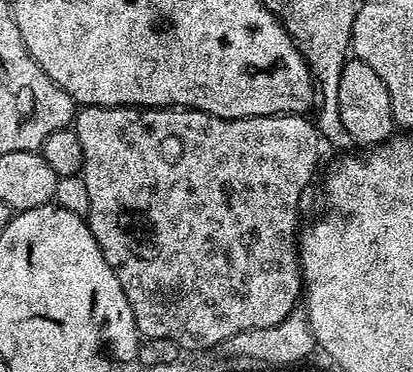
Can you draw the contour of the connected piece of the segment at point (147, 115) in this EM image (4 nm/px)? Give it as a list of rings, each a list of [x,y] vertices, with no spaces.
[[[83,106],[75,113],[72,128],[84,152],[81,176],[88,188],[88,212],[85,217],[108,268],[120,280],[124,296],[132,308],[136,328],[143,339],[172,340],[183,351],[221,347],[228,336],[252,328],[272,328],[288,317],[304,294],[302,265],[298,262],[298,201],[318,166],[319,132],[309,117],[300,114],[273,114],[255,118],[221,118],[186,106]]]

